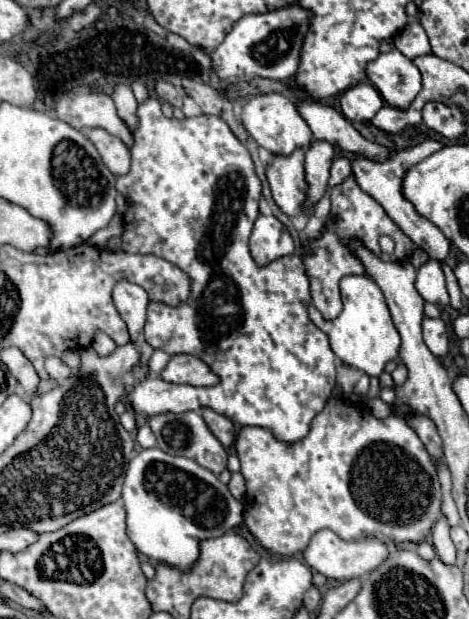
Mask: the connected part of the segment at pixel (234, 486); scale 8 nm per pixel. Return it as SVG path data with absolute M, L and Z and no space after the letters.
M233 473L231 481L229 481L229 491L231 491L231 495L235 499L243 499L243 495L245 495L245 479L243 479L241 473Z

